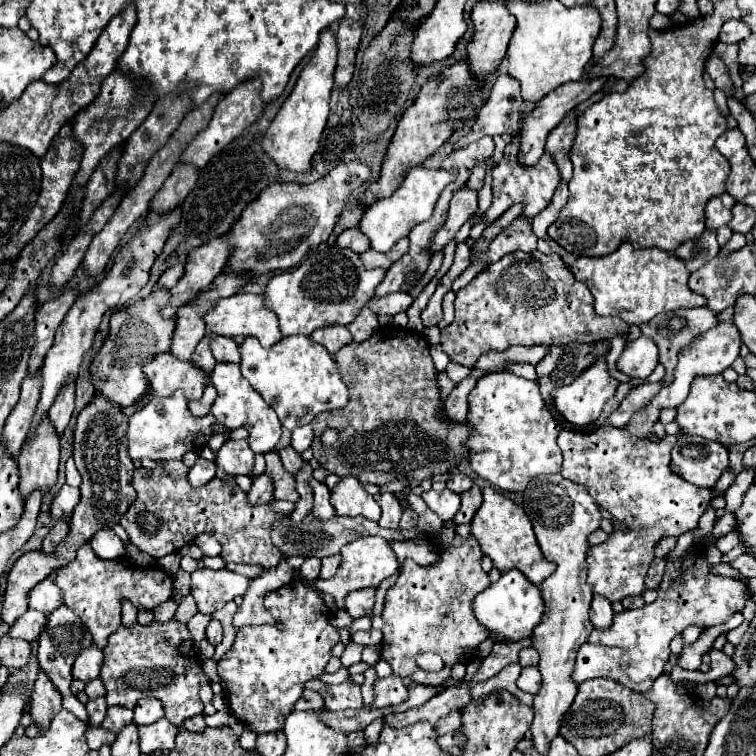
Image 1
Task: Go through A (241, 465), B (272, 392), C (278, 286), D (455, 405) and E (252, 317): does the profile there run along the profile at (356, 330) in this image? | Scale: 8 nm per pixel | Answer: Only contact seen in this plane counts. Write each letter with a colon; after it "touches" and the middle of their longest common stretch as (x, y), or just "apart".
A: apart
B: apart
C: touches (356, 315)
D: apart
E: apart

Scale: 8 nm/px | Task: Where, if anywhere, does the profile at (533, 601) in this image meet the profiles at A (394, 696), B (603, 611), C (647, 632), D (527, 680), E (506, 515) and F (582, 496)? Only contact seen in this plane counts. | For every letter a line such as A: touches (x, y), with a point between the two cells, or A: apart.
A: apart
B: apart
C: apart
D: apart
E: touches (522, 574)
F: touches (542, 613)

